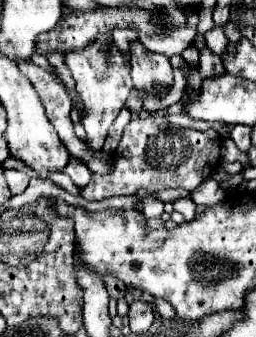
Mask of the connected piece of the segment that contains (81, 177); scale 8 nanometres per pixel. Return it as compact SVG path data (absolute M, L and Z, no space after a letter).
M71 156L69 162L67 162L67 168L63 168L63 172L79 186L79 188L85 188L91 180L91 170L85 166L83 160L79 160L77 156Z

